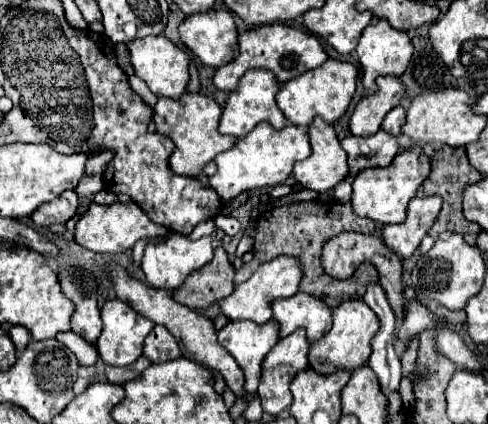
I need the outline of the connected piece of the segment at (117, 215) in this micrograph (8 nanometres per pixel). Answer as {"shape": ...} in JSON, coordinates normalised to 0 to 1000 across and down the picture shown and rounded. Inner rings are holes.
{"shape":[[[189,476],[176,495],[176,505],[160,519],[152,566],[189,590],[189,594],[258,594],[266,590],[287,561],[316,561],[316,557],[340,557],[344,542],[332,528],[311,524],[299,500],[291,500],[275,476],[234,476],[225,486]]]}

